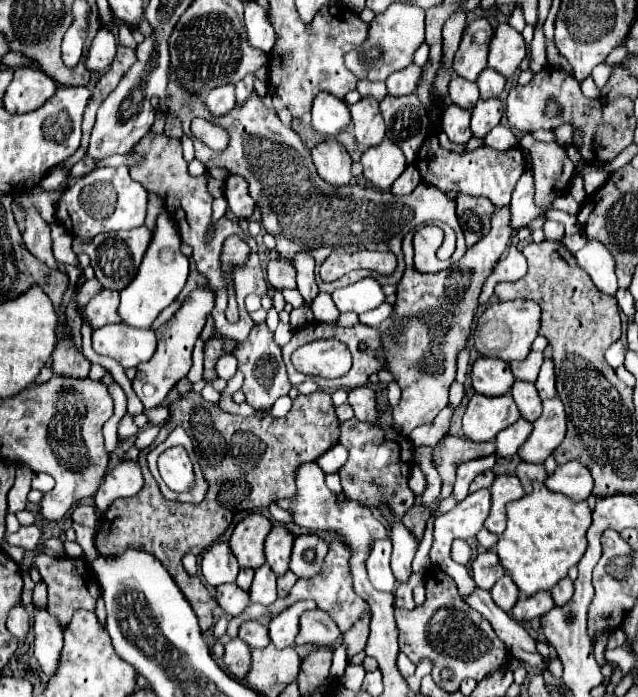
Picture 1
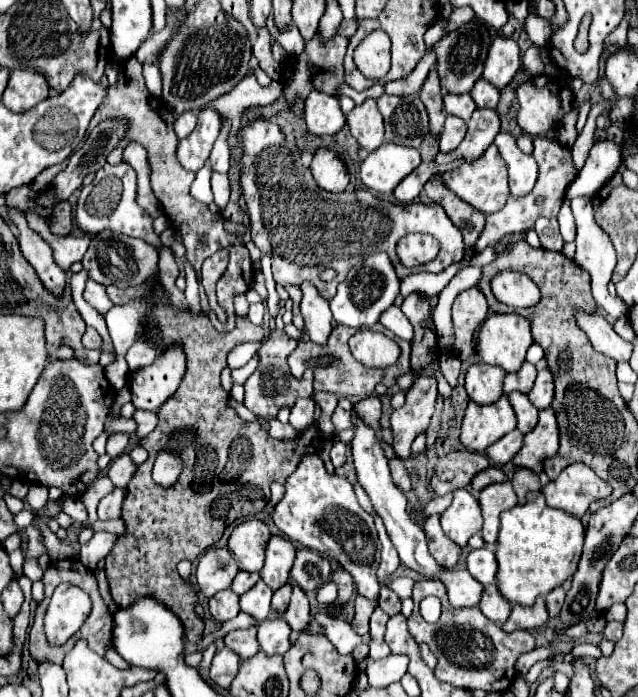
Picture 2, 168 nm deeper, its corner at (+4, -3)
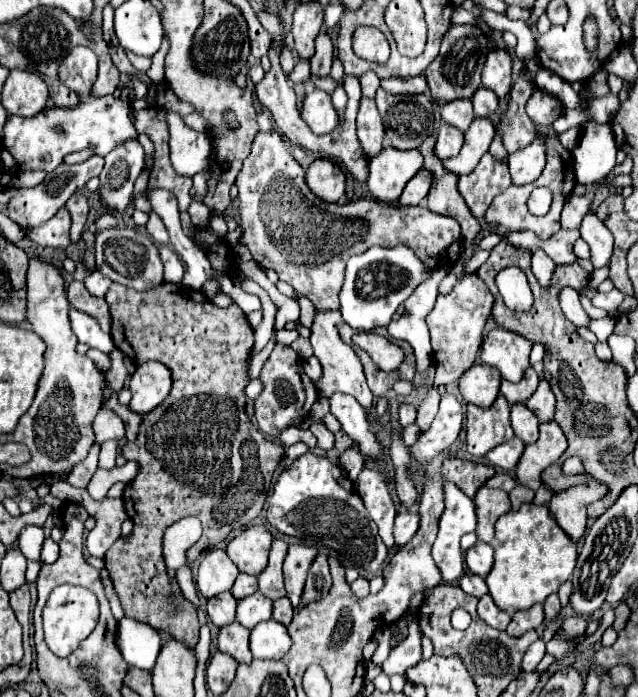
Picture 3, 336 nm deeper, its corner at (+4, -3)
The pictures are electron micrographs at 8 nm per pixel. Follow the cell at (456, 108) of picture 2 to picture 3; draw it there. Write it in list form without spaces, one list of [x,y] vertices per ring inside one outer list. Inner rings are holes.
[[[450,101],[450,103],[444,103],[442,105],[442,111],[440,111],[440,117],[444,123],[460,129],[460,131],[466,131],[474,119],[474,113],[472,113],[472,103],[470,101]]]

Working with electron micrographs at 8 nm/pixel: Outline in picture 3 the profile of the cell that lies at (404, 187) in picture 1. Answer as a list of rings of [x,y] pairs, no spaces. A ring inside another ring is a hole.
[[[420,169],[420,173],[416,173],[416,177],[412,177],[412,181],[408,181],[408,185],[404,187],[400,205],[420,205],[424,201],[424,197],[428,195],[430,185],[432,185],[430,171]]]

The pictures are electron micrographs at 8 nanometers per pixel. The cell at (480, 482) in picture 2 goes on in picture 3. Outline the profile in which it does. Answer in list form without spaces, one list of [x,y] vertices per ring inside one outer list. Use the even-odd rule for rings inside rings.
[[[496,473],[496,475],[494,475],[486,485],[510,493],[510,491],[516,487],[516,479],[514,479],[512,475],[508,475],[508,473]]]

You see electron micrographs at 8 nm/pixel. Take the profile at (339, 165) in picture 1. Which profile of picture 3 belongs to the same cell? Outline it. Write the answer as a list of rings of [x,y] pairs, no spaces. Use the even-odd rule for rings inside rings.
[[[316,159],[306,169],[306,183],[310,185],[312,193],[322,201],[338,203],[338,199],[344,195],[346,177],[340,167],[334,165],[330,159]]]

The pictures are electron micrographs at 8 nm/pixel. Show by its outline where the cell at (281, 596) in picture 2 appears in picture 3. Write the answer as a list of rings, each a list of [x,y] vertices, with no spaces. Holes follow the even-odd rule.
[[[282,597],[282,599],[276,599],[274,601],[274,619],[278,621],[278,623],[282,623],[282,625],[290,625],[290,621],[292,621],[292,615],[294,615],[294,607],[290,605],[290,601],[288,601],[288,597]]]

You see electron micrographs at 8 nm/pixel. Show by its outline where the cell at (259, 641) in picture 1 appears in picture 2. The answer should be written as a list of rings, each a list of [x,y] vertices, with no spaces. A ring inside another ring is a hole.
[[[256,627],[230,631],[230,633],[224,637],[224,643],[226,643],[226,647],[230,647],[232,651],[236,651],[242,659],[250,659],[256,651],[260,651],[260,643],[256,641]]]

